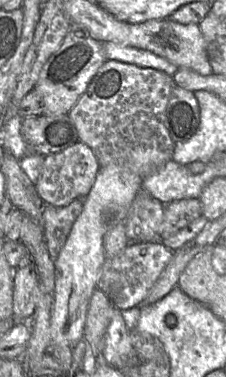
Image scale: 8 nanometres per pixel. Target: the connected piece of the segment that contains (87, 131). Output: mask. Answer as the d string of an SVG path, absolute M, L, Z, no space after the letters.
M107 60L68 113L76 128L78 140L93 150L100 167L108 165L126 167L146 179L173 159L175 142L165 125L165 113L174 85L172 76L163 71Z

